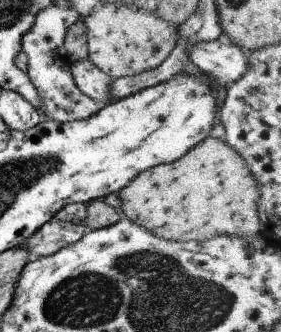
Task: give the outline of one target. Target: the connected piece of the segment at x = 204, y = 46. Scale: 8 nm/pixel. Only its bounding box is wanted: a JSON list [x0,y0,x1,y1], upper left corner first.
[187,38,249,87]

